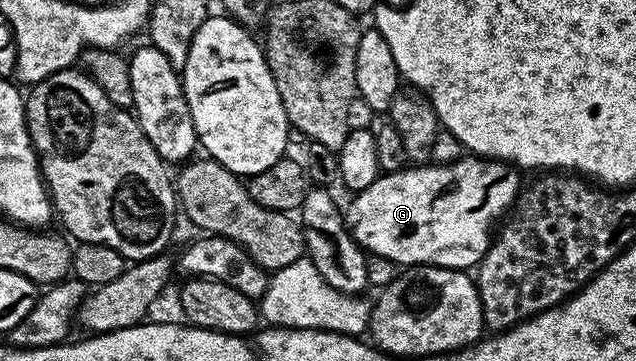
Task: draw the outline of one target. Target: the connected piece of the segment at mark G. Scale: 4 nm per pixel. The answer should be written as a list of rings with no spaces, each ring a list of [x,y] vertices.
[[[463,156],[444,165],[412,164],[393,174],[381,173],[370,188],[359,191],[353,197],[356,199],[346,206],[348,231],[363,251],[372,256],[377,254],[388,262],[397,262],[397,267],[445,266],[467,271],[479,267],[492,245],[494,227],[511,211],[522,189],[520,177],[522,174],[517,167],[479,156]]]

